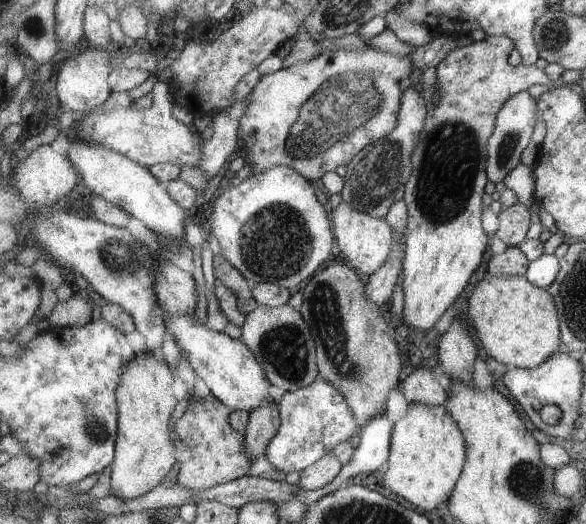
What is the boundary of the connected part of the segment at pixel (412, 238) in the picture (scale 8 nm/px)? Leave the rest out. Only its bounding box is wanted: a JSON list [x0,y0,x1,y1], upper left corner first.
[402,35,562,331]

